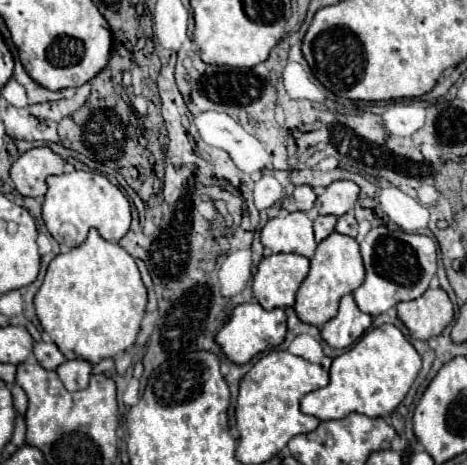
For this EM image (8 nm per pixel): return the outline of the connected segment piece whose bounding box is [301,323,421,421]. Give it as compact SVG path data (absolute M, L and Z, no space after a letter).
M381 325L365 333L349 351L333 359L331 381L327 387L307 393L301 399L301 411L321 421L343 419L357 411L367 417L387 417L397 409L411 389L421 369L421 357L409 339L395 325Z

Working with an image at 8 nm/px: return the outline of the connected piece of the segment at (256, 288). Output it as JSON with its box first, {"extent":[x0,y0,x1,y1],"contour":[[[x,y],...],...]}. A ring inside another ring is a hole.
{"extent":[253,253,309,309],"contour":[[[297,253],[263,257],[253,279],[253,297],[263,309],[293,307],[295,295],[309,273],[309,259]]]}

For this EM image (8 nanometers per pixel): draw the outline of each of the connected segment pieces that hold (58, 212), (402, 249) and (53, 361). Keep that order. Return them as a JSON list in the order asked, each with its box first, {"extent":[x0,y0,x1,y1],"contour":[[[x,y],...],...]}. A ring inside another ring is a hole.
[{"extent":[43,171,131,247],"contour":[[[71,171],[47,177],[49,191],[43,203],[43,221],[57,243],[77,247],[85,241],[91,227],[99,229],[101,237],[119,243],[131,227],[131,203],[119,187],[97,171]]]},{"extent":[353,227,437,315],"contour":[[[375,227],[361,241],[361,255],[365,263],[365,281],[353,293],[357,307],[367,315],[379,315],[395,307],[399,301],[421,297],[437,273],[437,247],[427,235],[405,233],[399,229]]]},{"extent":[33,341,65,369],"contour":[[[39,341],[39,343],[35,343],[33,355],[35,355],[35,359],[37,359],[45,369],[57,369],[57,367],[65,361],[63,353],[59,351],[59,347],[57,347],[53,341],[49,341],[49,343]]]}]

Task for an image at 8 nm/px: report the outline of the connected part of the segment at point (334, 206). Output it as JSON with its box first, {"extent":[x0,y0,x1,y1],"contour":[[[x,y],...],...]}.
{"extent":[315,181,359,215],"contour":[[[333,181],[323,195],[317,197],[315,207],[321,215],[345,215],[353,209],[359,195],[359,187],[353,181]]]}

